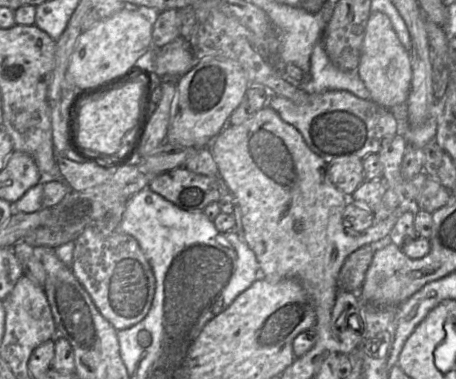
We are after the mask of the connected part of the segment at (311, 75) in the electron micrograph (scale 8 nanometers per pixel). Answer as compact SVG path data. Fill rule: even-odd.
M322 36L310 56L310 69L306 78L297 81L285 74L285 79L310 94L348 91L358 98L370 99L370 92L361 80L357 68L343 71L331 62L324 48Z

